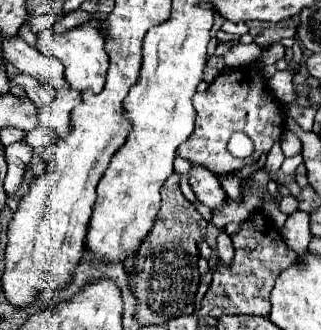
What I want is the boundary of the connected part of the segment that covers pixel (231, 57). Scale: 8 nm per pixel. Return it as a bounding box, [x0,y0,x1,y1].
[223,42,263,66]

